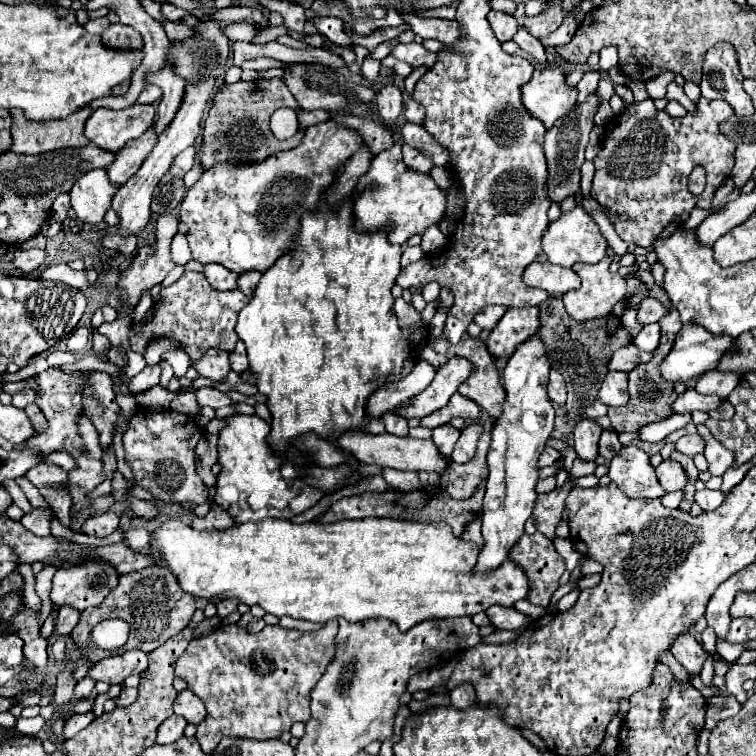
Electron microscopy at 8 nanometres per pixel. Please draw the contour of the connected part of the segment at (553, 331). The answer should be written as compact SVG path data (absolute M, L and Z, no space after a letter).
M552 297L540 305L540 329L538 335L546 347L546 357L552 361L552 367L564 375L568 399L564 403L566 425L572 429L576 421L582 419L584 409L590 407L600 391L600 383L608 373L608 359L614 351L632 343L628 329L622 325L622 319L616 315L604 315L598 319L576 321L572 319L560 297Z

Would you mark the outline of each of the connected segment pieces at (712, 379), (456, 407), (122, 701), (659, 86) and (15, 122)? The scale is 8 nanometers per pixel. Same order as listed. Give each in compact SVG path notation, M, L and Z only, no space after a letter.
M708 371L698 379L696 391L702 395L718 395L720 399L726 399L738 381L740 381L740 375L736 373L722 373L722 371L710 373Z
M454 393L446 407L442 407L440 411L434 411L432 415L426 415L424 419L420 419L420 425L434 429L434 427L440 427L444 423L450 423L450 419L454 419L454 417L476 419L478 415L480 415L480 407L472 399L466 399L458 393Z
M126 687L126 689L122 689L120 695L116 697L116 705L126 707L126 705L132 705L136 699L138 699L138 687Z
M666 71L662 73L662 75L658 75L658 77L648 81L646 83L646 89L649 94L649 98L652 100L665 98L666 87L674 77L674 73Z
M12 109L12 145L10 151L24 155L40 155L64 147L84 147L90 141L84 135L84 123L90 109L80 109L66 119L52 119L44 123L32 123L24 119L20 109Z

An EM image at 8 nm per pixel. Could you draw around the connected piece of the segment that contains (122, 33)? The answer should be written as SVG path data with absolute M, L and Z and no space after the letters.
M112 23L104 33L102 33L102 41L108 47L116 47L116 49L124 49L124 47L142 47L142 39L140 33L124 23Z

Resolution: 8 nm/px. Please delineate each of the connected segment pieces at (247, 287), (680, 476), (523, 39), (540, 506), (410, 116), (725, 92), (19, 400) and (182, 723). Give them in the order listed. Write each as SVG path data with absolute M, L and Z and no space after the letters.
M258 271L242 273L240 279L238 279L238 289L240 289L246 297L252 297L252 295L254 295L254 289L256 289L256 285L258 285L258 281L260 281L260 277L262 277L262 273L258 273Z
M672 459L662 461L662 463L656 467L656 477L658 477L658 481L660 481L660 485L662 485L662 489L664 489L666 493L684 489L686 479L688 479L686 473L684 473L684 469L682 469L682 465L676 463L676 461L672 461Z
M520 27L518 33L516 33L512 39L518 43L520 49L524 49L526 53L530 53L538 63L546 65L546 51L544 51L544 45L542 45L536 37L532 37L524 27Z
M564 483L562 489L554 489L550 493L544 493L542 497L536 499L536 505L534 505L534 521L536 521L536 529L540 533L544 533L548 539L554 539L556 537L556 527L560 525L562 521L562 507L564 507L564 501L570 493L570 483Z
M414 99L406 101L406 105L404 105L404 115L406 115L406 119L408 119L410 123L418 123L418 125L422 125L424 119L426 119L424 107L420 107L420 103L416 103Z
M720 41L708 51L700 89L706 99L724 99L734 109L736 117L748 117L754 113L752 99L742 89L736 49L730 43Z
M24 389L16 395L12 395L12 405L18 407L18 409L24 409L26 405L30 405L34 401L36 401L36 391L34 389Z
M178 715L168 717L158 727L158 739L156 739L156 743L160 743L160 745L174 743L176 739L180 739L184 735L184 727L186 727L186 719L184 717L178 717Z

